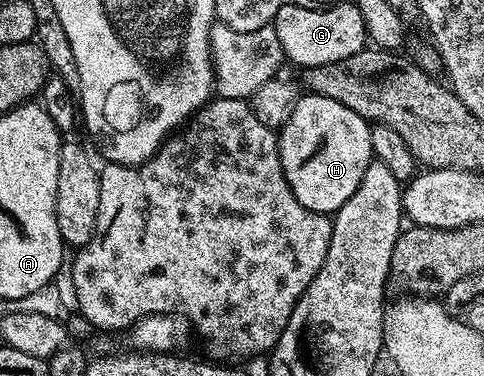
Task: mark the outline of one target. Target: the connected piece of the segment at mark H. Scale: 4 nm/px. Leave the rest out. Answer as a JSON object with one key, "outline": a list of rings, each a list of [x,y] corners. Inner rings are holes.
{"outline":[[[303,93],[280,127],[278,151],[284,176],[300,204],[317,214],[333,215],[360,188],[364,172],[374,158],[371,123],[352,108],[319,94]]]}

